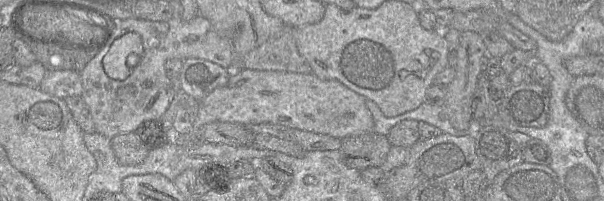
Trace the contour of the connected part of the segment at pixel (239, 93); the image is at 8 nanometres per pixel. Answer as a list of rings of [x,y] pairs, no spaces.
[[[234,69],[225,86],[213,90],[199,101],[193,132],[198,132],[204,125],[212,122],[229,122],[242,126],[270,123],[342,140],[348,136],[373,132],[374,121],[366,101],[364,96],[352,91],[341,82],[321,80],[313,73]]]

